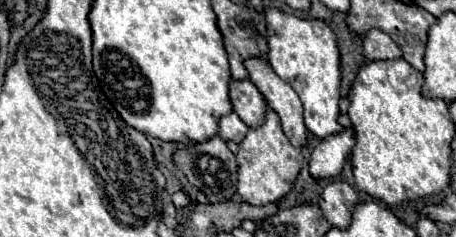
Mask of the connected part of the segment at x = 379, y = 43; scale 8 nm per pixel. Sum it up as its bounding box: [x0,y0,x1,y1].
[363,28,401,60]

